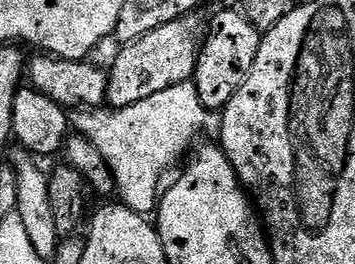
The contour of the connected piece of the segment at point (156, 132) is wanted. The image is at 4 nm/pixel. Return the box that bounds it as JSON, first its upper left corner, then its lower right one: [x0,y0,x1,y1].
[72,82,216,217]

